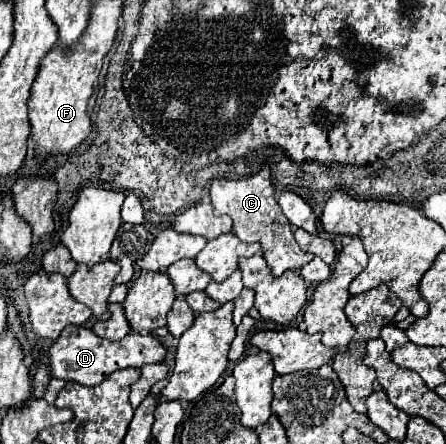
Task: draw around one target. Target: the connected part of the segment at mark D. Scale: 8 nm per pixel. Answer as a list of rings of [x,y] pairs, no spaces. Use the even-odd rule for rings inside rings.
[[[67,326],[67,330],[63,330],[63,334],[55,340],[55,344],[49,350],[49,368],[53,378],[75,380],[83,386],[95,386],[115,370],[141,368],[143,364],[163,362],[165,354],[167,350],[163,348],[163,344],[151,334],[139,334],[131,330],[125,338],[111,342],[111,340],[97,338],[95,334],[91,334],[89,328]]]

